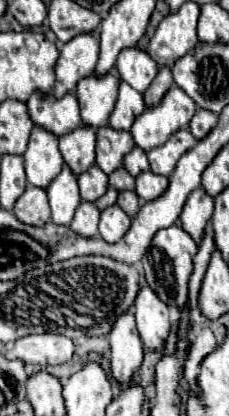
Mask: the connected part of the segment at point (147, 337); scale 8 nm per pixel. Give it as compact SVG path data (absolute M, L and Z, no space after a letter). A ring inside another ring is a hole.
M143 286L135 300L135 320L145 350L161 352L171 330L169 308L149 286Z

